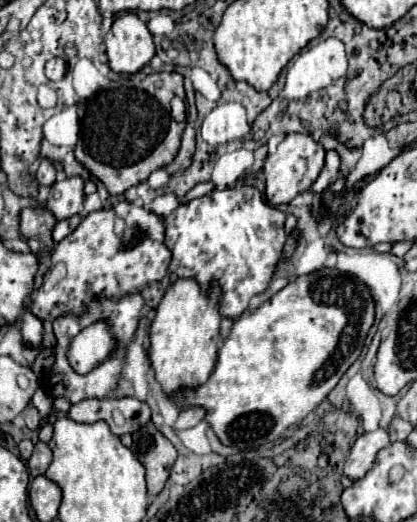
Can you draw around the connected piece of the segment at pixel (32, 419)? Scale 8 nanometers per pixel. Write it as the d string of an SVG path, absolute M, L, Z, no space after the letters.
M29 405L25 409L25 423L27 423L29 429L39 429L41 427L41 417L39 417L39 413L37 413L37 409L33 405Z

